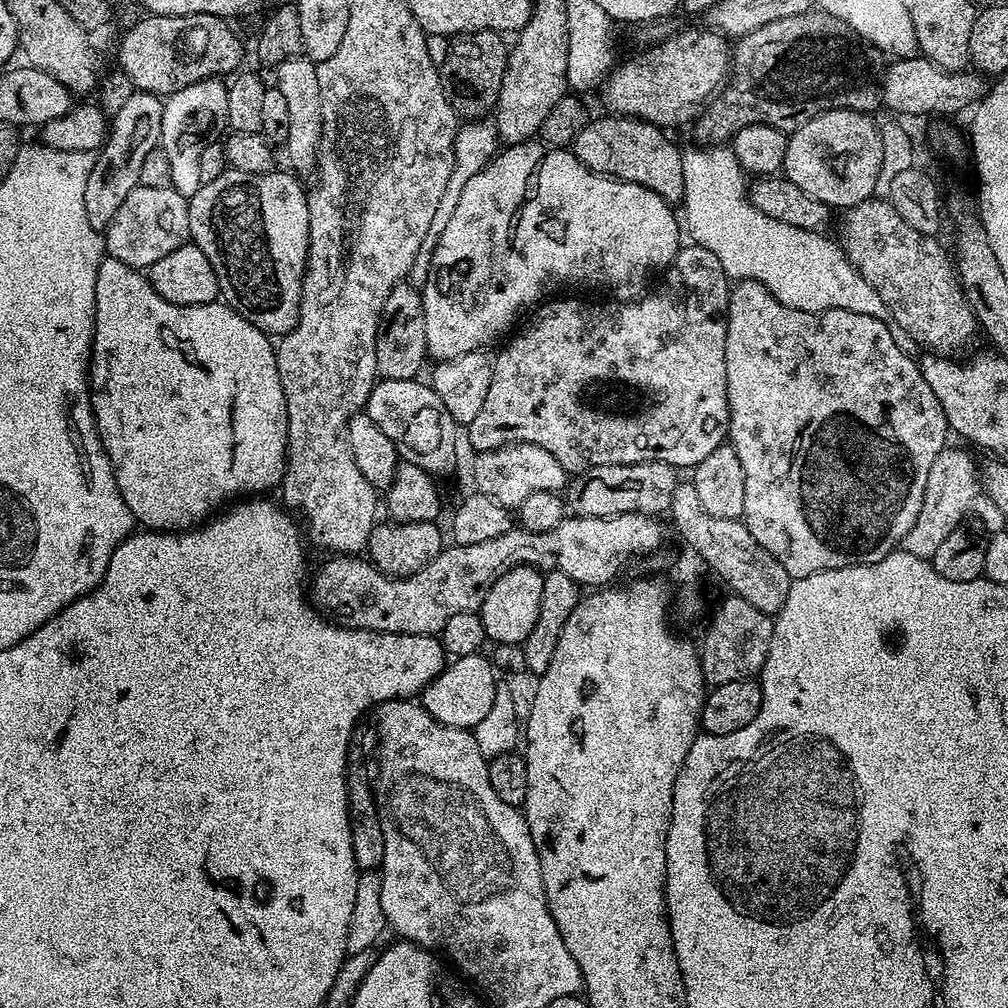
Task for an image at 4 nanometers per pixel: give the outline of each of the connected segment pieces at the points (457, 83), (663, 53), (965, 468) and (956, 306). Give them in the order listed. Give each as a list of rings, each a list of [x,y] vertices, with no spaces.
[[[489,31],[462,32],[459,36],[451,37],[446,62],[439,65],[440,84],[457,117],[471,122],[487,117],[495,109],[510,51],[509,45],[504,45],[504,40],[501,33]]]
[[[688,28],[685,32],[677,31],[667,40],[645,47],[643,49],[645,52],[630,57],[625,64],[617,63],[609,71],[602,85],[604,104],[608,107],[605,109],[617,116],[630,116],[633,120],[644,120],[665,130],[671,129],[671,124],[680,124],[688,119],[691,121],[697,115],[698,109],[707,104],[717,89],[727,81],[730,71],[729,41],[715,30],[703,31],[699,32],[696,28]]]
[[[945,446],[934,458],[934,466],[930,466],[930,474],[926,477],[926,494],[922,494],[922,510],[918,510],[918,519],[910,526],[910,534],[906,534],[902,545],[903,551],[914,554],[918,558],[931,561],[934,550],[950,538],[952,532],[961,527],[960,524],[972,510],[972,504],[981,495],[982,485],[978,479],[978,464],[972,461],[968,452],[960,448]]]
[[[860,198],[853,204],[856,205],[845,214],[840,224],[840,244],[849,262],[856,267],[857,274],[880,295],[885,310],[892,315],[891,323],[897,329],[900,327],[914,343],[921,344],[929,353],[959,353],[956,351],[966,347],[972,335],[978,332],[978,325],[970,302],[964,297],[953,257],[944,253],[936,236],[920,236],[918,230],[909,226],[887,199]]]

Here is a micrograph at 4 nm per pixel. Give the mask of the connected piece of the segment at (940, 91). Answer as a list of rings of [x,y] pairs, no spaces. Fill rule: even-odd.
[[[919,54],[908,60],[896,58],[891,62],[893,64],[889,68],[883,69],[882,79],[879,81],[882,104],[885,109],[888,107],[890,111],[901,112],[904,116],[924,116],[927,112],[960,112],[968,107],[971,109],[986,91],[985,77],[972,70],[947,72]]]

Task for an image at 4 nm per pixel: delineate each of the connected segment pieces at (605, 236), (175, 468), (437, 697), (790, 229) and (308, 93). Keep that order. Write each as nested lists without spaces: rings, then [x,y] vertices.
[[[525,142],[522,144],[513,144],[505,147],[503,150],[497,151],[496,155],[492,157],[490,163],[488,163],[488,165],[482,170],[478,170],[478,174],[474,174],[474,178],[470,178],[470,182],[466,182],[466,187],[464,187],[462,190],[462,198],[458,198],[458,206],[454,206],[454,214],[450,218],[450,222],[446,222],[446,230],[442,230],[442,234],[438,237],[435,237],[434,240],[436,249],[434,249],[432,252],[432,261],[426,265],[428,281],[426,282],[426,286],[422,289],[422,295],[424,297],[424,317],[426,318],[426,346],[428,347],[429,357],[431,357],[433,361],[443,362],[458,358],[467,352],[478,352],[487,349],[489,347],[487,344],[490,343],[491,340],[498,339],[499,336],[502,335],[503,332],[506,331],[507,328],[519,318],[520,312],[526,311],[525,313],[527,313],[533,306],[541,303],[542,297],[540,297],[540,295],[542,295],[547,288],[556,288],[559,286],[559,284],[580,284],[584,279],[587,278],[587,276],[592,276],[592,284],[594,287],[609,288],[610,291],[616,292],[615,299],[617,301],[623,302],[629,298],[639,297],[641,293],[645,291],[646,285],[644,285],[644,283],[651,278],[652,271],[654,271],[656,267],[660,267],[660,270],[667,269],[668,265],[672,263],[673,258],[682,247],[682,241],[680,241],[680,232],[682,236],[682,224],[678,219],[678,216],[678,221],[676,221],[676,216],[672,212],[675,212],[673,205],[668,204],[658,194],[654,194],[654,190],[650,190],[646,186],[627,184],[625,180],[613,180],[610,176],[601,176],[599,172],[592,172],[568,148],[554,148],[543,142]]]
[[[106,258],[100,264],[96,283],[96,333],[92,339],[92,358],[88,362],[88,383],[92,413],[96,419],[100,441],[110,458],[110,466],[116,472],[118,490],[126,506],[130,506],[137,525],[158,532],[187,532],[201,527],[217,509],[235,501],[241,494],[268,494],[271,493],[268,492],[271,488],[281,487],[290,449],[286,394],[282,390],[278,374],[276,350],[267,332],[258,330],[258,326],[242,318],[242,314],[238,314],[227,304],[223,302],[198,306],[171,304],[158,294],[158,290],[154,290],[154,286],[143,271],[125,268],[122,262]]]
[[[479,652],[453,659],[421,692],[421,704],[436,721],[455,728],[474,730],[478,722],[486,718],[487,711],[493,705],[498,681],[492,662],[483,656],[484,654]]]
[[[696,146],[687,149],[682,158],[682,178],[684,179],[683,219],[691,243],[702,246],[722,262],[722,270],[733,281],[757,280],[778,298],[780,304],[794,310],[825,312],[828,308],[841,308],[855,312],[867,312],[870,305],[864,300],[844,300],[844,280],[840,276],[824,276],[824,236],[819,232],[798,230],[786,222],[778,222],[748,201],[746,174],[740,169],[738,158],[734,158],[728,146]]]
[[[307,55],[295,56],[286,62],[275,65],[276,80],[274,87],[286,98],[287,111],[290,118],[290,134],[282,148],[288,151],[291,171],[297,177],[305,178],[317,171],[320,158],[320,139],[324,129],[322,118],[322,94],[318,90],[318,70]]]

